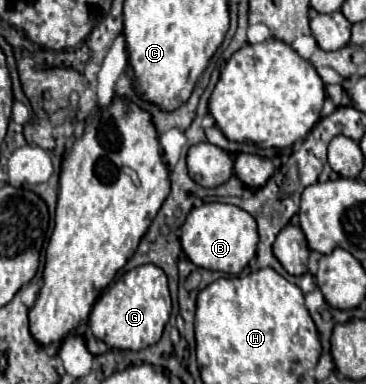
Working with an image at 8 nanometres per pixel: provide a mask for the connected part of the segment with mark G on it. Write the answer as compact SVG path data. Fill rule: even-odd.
M148 263L128 271L122 279L118 279L110 289L100 295L90 313L90 329L108 347L140 351L158 343L170 319L170 313L172 301L168 293L168 279L160 267Z

